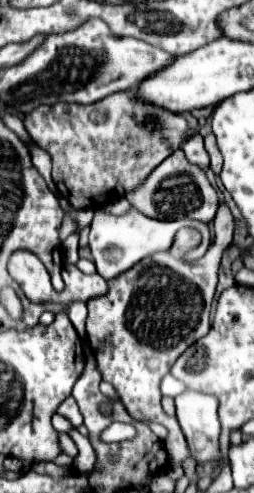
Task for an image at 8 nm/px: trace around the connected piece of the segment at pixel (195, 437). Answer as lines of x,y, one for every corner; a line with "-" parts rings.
187,388
175,398
179,426
193,448
197,462
219,458
219,400
209,394
199,394

